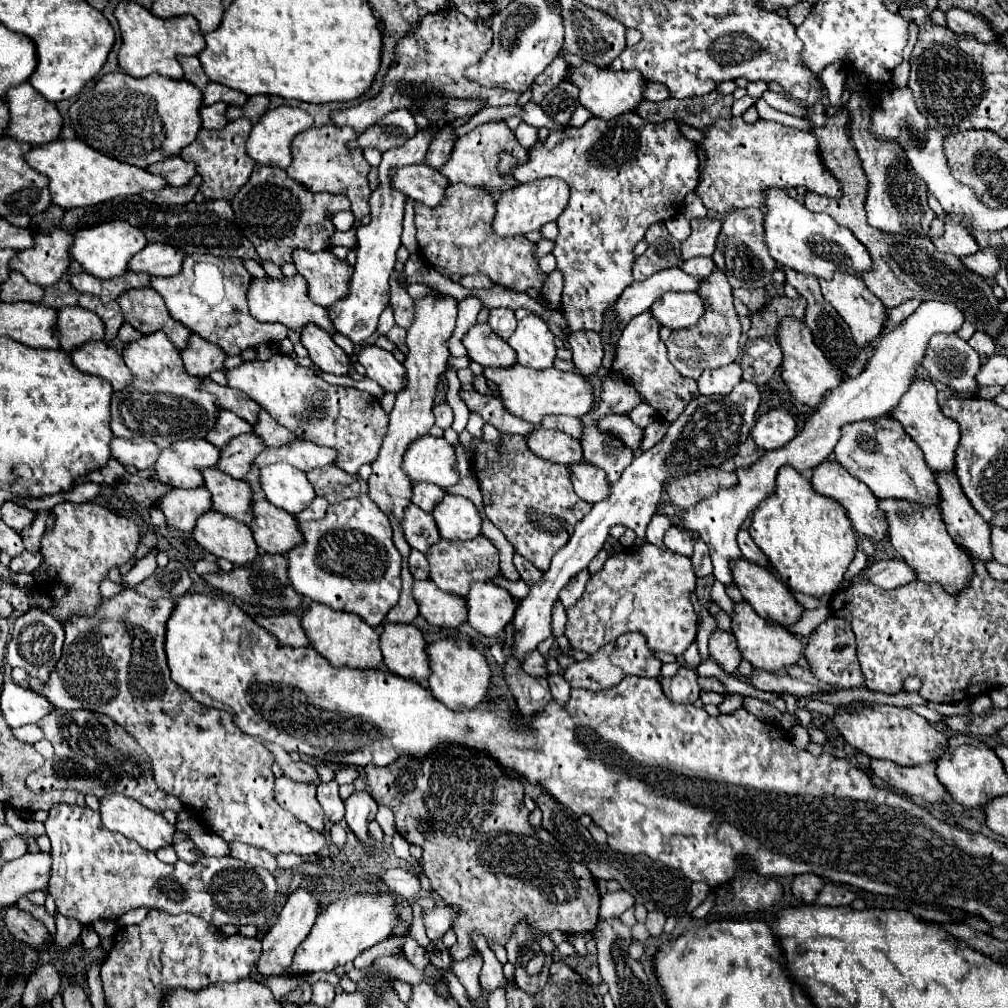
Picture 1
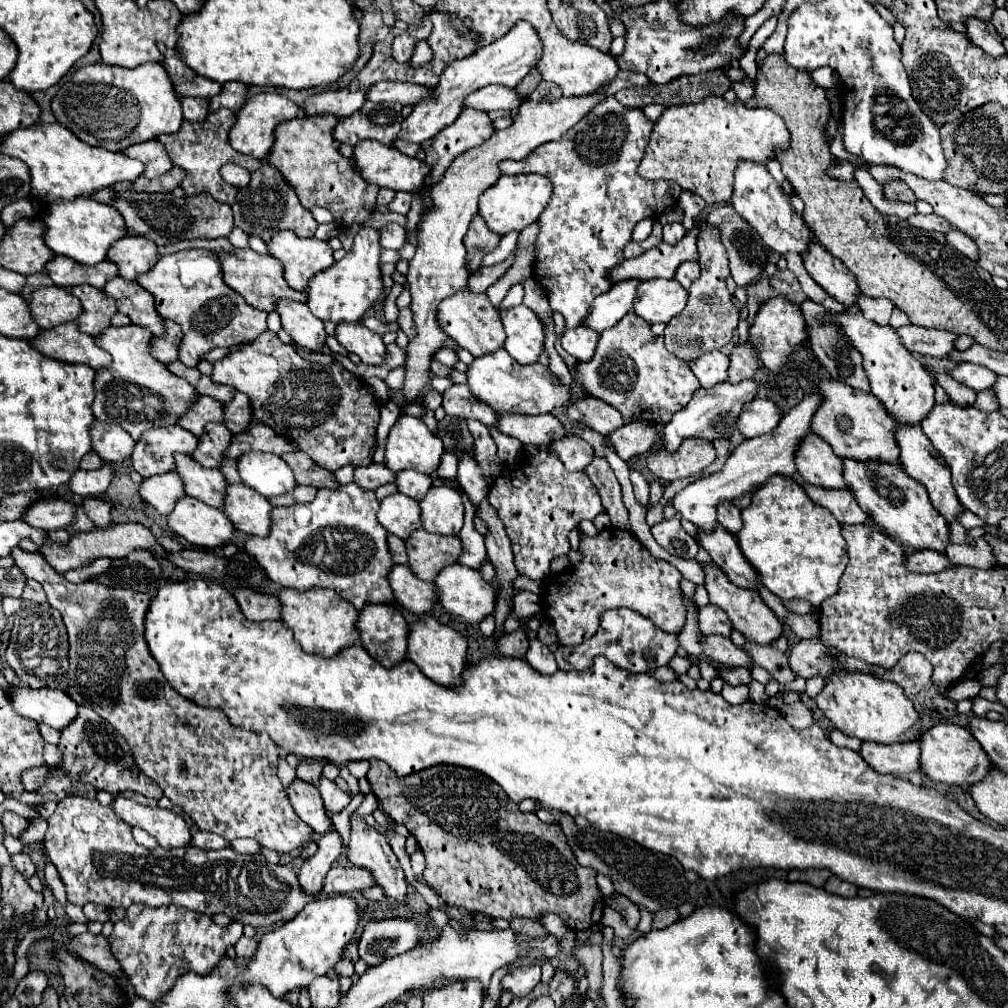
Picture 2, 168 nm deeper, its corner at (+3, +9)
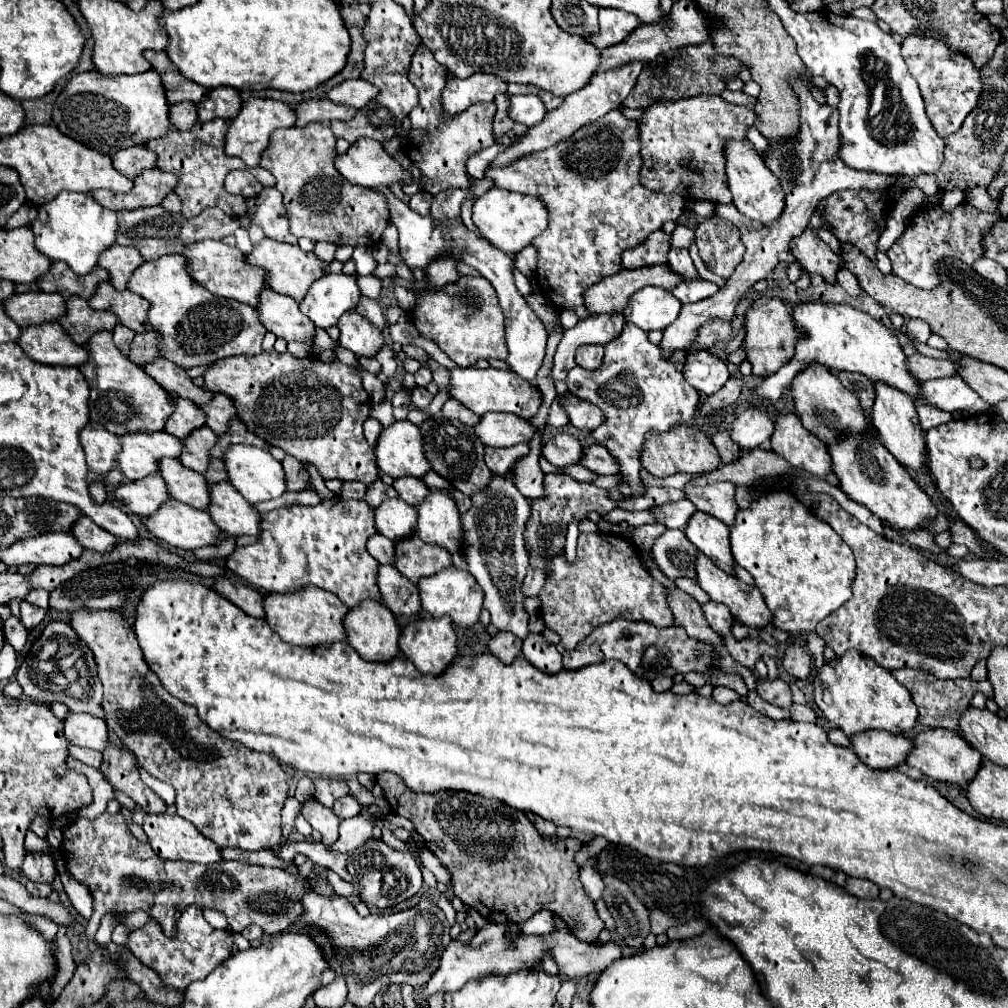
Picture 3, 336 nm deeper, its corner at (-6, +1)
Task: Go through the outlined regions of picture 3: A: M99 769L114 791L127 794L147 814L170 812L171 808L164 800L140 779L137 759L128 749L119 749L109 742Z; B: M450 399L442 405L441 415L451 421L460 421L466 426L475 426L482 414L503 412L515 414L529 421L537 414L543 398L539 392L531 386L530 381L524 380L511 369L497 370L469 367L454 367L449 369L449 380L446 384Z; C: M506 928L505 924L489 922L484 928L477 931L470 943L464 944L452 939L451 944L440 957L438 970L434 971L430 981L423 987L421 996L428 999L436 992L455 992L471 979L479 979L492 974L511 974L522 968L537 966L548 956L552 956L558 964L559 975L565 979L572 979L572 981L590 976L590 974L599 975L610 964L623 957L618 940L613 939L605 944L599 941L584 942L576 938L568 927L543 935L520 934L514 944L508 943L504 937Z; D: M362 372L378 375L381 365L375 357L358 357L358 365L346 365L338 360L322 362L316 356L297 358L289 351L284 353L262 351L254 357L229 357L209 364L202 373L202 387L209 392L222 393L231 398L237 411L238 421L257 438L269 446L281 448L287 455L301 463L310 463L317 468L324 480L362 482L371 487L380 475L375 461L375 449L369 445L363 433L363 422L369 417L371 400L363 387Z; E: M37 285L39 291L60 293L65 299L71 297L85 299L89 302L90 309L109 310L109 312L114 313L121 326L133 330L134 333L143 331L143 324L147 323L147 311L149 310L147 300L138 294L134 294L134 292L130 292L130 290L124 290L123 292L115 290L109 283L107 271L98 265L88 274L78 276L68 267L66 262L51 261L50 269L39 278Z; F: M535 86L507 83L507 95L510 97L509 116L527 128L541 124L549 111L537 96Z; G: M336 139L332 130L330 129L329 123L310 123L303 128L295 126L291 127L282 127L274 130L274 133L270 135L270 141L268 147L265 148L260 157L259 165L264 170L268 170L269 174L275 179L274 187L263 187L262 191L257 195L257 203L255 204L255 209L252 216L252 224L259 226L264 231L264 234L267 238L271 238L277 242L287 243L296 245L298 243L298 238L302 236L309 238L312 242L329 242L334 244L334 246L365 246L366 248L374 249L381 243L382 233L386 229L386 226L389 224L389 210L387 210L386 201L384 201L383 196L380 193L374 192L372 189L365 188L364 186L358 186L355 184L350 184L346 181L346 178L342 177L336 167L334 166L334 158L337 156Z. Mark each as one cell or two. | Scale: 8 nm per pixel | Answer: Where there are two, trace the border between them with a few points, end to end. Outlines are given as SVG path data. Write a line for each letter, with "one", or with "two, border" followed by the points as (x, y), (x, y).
A: one
B: two, border (450, 399), (459, 401), (478, 416)
C: one
D: one
E: two, border (108, 281), (102, 281), (88, 300)
F: two, border (536, 95), (534, 93), (527, 93), (509, 96)
G: two, border (273, 187), (281, 193), (289, 231), (297, 238)

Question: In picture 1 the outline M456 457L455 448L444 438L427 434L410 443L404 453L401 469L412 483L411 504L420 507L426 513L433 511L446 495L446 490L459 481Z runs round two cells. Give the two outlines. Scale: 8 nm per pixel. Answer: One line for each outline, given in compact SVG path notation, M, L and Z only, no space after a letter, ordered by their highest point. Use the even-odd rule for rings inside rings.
M422 435L410 443L401 469L410 482L427 482L447 490L459 481L453 445L444 438Z
M418 482L412 484L411 504L431 513L446 495L446 490L434 483Z

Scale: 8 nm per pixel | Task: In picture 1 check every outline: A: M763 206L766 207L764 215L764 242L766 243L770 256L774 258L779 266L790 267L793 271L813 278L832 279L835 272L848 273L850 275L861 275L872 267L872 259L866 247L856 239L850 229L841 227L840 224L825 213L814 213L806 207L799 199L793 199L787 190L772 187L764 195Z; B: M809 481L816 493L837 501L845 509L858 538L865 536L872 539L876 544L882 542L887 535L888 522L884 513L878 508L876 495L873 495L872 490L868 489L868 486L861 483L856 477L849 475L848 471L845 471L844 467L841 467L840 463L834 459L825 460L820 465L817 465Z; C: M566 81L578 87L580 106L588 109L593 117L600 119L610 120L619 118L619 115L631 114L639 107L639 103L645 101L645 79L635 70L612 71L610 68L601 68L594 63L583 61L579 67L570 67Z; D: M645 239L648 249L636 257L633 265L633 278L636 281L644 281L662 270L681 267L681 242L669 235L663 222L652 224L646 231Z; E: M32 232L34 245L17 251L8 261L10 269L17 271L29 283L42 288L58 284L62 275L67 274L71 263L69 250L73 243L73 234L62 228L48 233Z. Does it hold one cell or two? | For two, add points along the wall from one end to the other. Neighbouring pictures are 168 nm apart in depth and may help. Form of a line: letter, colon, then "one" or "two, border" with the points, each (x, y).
A: one
B: one
C: one
D: one
E: one

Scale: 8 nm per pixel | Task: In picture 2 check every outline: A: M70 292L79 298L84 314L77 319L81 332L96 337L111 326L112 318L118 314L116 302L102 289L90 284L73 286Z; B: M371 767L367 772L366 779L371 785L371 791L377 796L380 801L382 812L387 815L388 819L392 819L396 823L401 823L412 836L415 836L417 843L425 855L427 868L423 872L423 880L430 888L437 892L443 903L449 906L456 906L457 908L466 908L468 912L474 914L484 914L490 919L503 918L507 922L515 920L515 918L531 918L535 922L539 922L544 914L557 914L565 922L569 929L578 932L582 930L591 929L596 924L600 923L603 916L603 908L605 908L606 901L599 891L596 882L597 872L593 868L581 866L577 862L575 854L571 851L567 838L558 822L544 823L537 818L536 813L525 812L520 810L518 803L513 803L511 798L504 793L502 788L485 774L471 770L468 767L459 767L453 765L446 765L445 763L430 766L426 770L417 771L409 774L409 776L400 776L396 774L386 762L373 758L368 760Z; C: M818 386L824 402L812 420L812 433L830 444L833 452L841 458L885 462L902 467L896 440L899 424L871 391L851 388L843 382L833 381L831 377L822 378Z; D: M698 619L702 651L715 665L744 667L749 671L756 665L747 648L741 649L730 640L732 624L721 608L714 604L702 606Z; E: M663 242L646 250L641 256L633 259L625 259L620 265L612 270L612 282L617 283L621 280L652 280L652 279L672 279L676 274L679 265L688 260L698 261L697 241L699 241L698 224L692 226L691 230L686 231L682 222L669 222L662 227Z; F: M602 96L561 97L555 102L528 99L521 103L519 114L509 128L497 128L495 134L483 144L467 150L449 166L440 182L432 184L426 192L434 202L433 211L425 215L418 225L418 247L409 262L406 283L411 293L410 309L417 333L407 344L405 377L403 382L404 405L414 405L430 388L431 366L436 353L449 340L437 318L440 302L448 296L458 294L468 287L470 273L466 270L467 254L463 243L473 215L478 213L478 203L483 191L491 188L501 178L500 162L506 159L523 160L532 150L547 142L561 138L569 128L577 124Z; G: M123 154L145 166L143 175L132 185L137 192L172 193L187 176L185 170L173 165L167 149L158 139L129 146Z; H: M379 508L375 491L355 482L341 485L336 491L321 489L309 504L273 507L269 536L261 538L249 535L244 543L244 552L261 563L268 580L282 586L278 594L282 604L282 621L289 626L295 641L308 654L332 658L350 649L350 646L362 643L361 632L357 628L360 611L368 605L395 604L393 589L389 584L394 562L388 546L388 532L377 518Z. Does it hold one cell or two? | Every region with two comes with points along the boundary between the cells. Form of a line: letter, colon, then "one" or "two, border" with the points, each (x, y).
A: one
B: one
C: one
D: two, border (701, 635), (717, 634), (729, 638)
E: two, border (686, 231), (682, 238), (674, 243), (663, 241)
F: one
G: two, border (174, 166), (160, 177), (150, 178), (143, 175)
H: two, border (283, 589), (286, 587), (302, 590), (321, 587), (330, 588), (359, 611)

